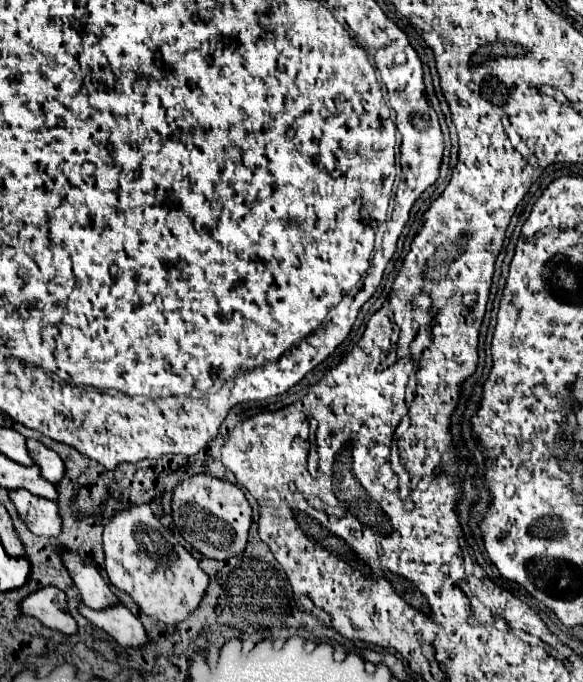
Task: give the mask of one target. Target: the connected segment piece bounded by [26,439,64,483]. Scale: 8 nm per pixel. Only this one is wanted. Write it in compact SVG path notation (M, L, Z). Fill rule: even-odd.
M26 439L26 447L30 457L36 459L34 465L40 469L40 475L50 483L58 483L60 475L64 475L64 461L56 455L56 451L44 447L34 439Z

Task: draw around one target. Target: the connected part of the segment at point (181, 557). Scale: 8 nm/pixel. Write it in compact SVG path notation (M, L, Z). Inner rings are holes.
M132 505L128 509L114 513L114 517L108 519L108 523L104 525L104 555L106 555L104 569L108 573L110 583L114 583L118 589L126 591L146 615L150 615L166 625L184 621L188 617L188 613L192 613L198 607L198 603L208 587L208 575L200 569L198 561L178 543L178 539L172 535L172 531L168 531L154 517L154 513L148 505Z

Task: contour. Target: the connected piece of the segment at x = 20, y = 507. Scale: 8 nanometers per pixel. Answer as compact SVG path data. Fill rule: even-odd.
M12 491L10 493L10 501L14 503L18 517L26 523L26 527L40 537L58 537L60 535L60 515L58 515L58 507L54 501L44 499L44 497L36 497L28 491Z

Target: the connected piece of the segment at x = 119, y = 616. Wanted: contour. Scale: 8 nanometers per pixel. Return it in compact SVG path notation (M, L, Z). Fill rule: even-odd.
M84 603L78 605L78 611L96 627L104 629L108 635L112 635L122 647L140 647L148 643L148 637L144 633L142 623L124 607L124 605L110 605L106 609L90 609Z

